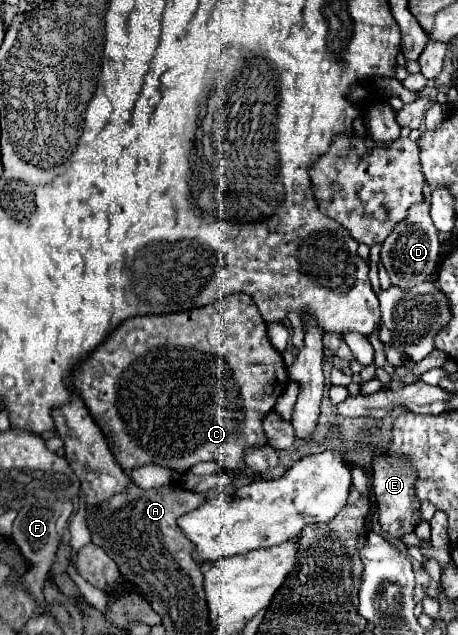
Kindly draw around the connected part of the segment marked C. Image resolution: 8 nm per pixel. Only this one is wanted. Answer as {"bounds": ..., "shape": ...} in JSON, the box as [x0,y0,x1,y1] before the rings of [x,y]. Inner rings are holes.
{"bounds":[73,294,287,472],"shape":[[[229,294],[219,298],[217,302],[201,308],[191,308],[189,312],[175,312],[175,314],[149,314],[149,316],[133,316],[123,320],[83,362],[79,362],[73,368],[73,386],[83,398],[85,406],[89,408],[95,424],[101,428],[109,450],[113,452],[115,462],[127,472],[131,468],[143,466],[143,464],[157,464],[165,466],[177,472],[187,472],[191,466],[203,460],[215,460],[219,466],[227,470],[241,470],[245,468],[243,462],[243,448],[257,448],[257,444],[265,444],[267,438],[263,434],[263,416],[273,410],[273,404],[277,398],[283,394],[287,388],[287,372],[285,372],[285,362],[281,354],[273,348],[273,344],[267,338],[267,326],[257,312],[257,306],[253,300],[245,294]]]}

